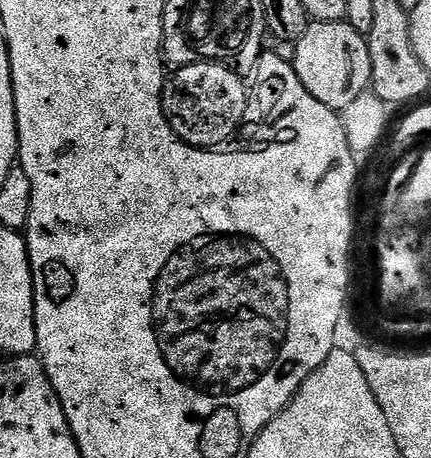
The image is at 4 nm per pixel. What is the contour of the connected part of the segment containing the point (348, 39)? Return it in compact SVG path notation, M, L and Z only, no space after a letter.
M312 22L306 32L294 43L296 55L290 58L298 80L314 96L322 100L326 108L343 112L353 100L358 100L369 89L372 65L368 51L368 39L354 32L347 22Z

